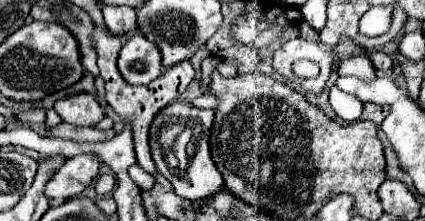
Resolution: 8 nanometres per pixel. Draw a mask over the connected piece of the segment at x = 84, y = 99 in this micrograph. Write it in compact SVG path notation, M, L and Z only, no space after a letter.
M85 93L57 101L55 111L61 115L63 123L71 123L79 127L95 127L105 117L99 103Z

